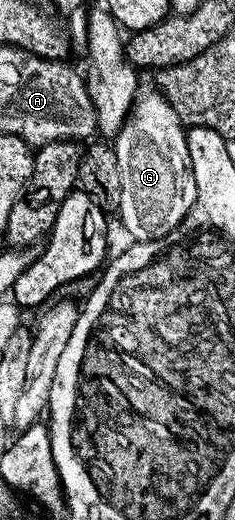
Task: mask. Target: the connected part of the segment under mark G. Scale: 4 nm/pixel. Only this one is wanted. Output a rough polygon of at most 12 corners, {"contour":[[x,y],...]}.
{"contour":[[138,94],[115,138],[119,215],[172,236],[197,200],[186,128]]}

